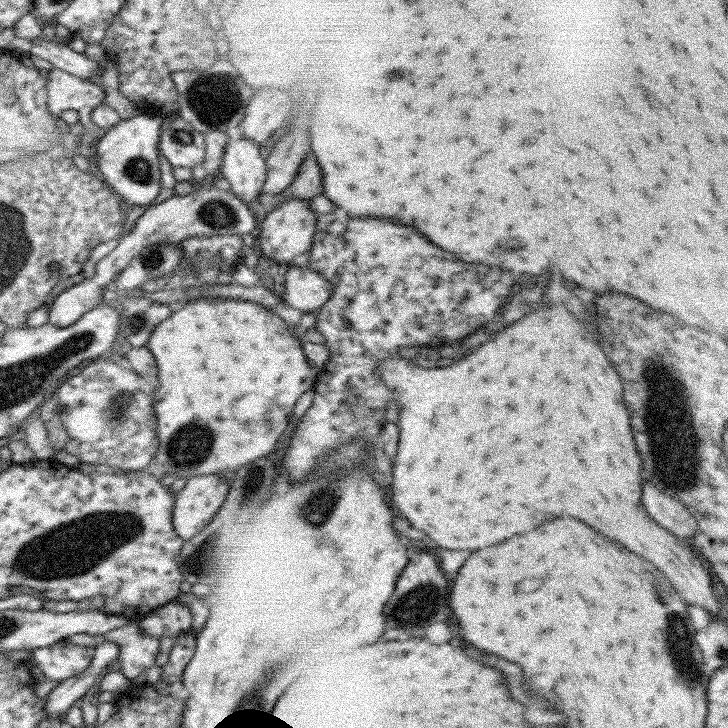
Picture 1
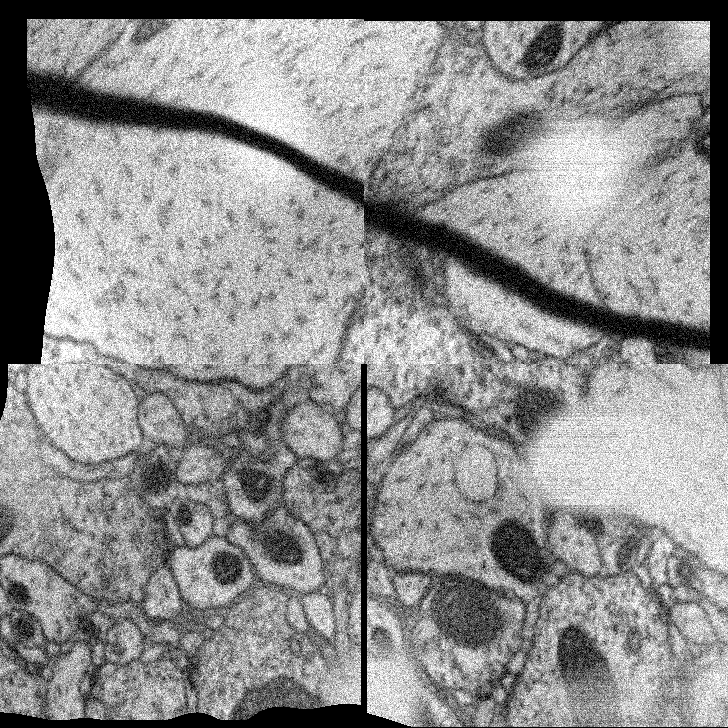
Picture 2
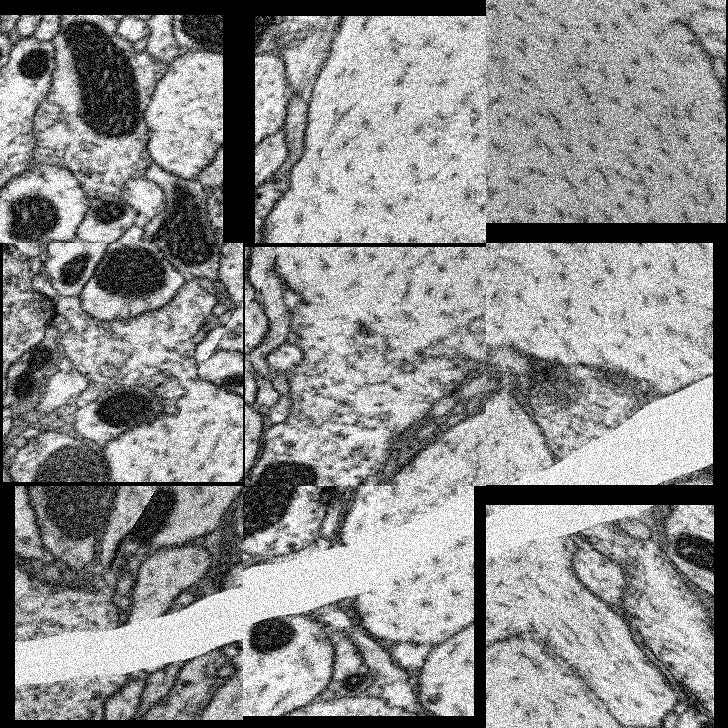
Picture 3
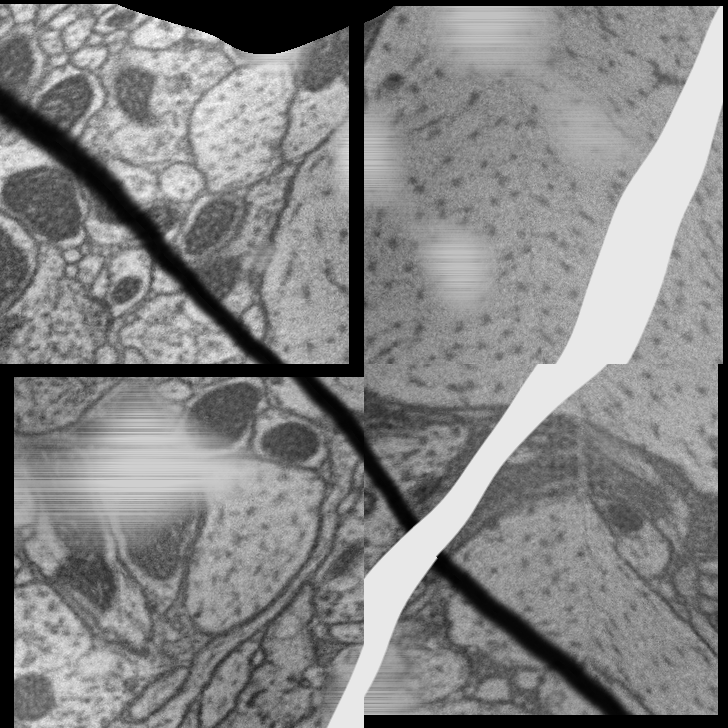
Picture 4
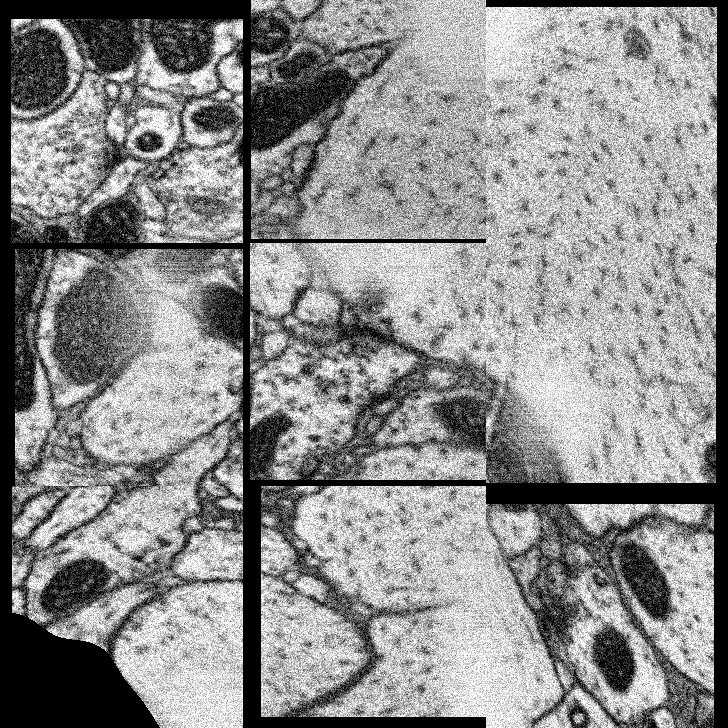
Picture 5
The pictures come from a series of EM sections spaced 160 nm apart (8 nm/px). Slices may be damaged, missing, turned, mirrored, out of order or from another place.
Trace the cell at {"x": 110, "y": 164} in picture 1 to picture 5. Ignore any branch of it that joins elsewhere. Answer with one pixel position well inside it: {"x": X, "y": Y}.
{"x": 156, "y": 133}

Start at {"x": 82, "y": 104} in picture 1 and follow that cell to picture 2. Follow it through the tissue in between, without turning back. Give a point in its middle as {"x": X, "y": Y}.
{"x": 124, "y": 644}

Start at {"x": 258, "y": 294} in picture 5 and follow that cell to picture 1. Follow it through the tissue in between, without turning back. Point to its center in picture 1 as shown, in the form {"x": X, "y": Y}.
{"x": 288, "y": 231}

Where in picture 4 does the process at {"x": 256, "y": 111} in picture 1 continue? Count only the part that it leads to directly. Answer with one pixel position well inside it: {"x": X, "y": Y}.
{"x": 327, "y": 42}

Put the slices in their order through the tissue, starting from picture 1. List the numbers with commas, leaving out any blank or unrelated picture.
1, 2, 3, 4, 5

